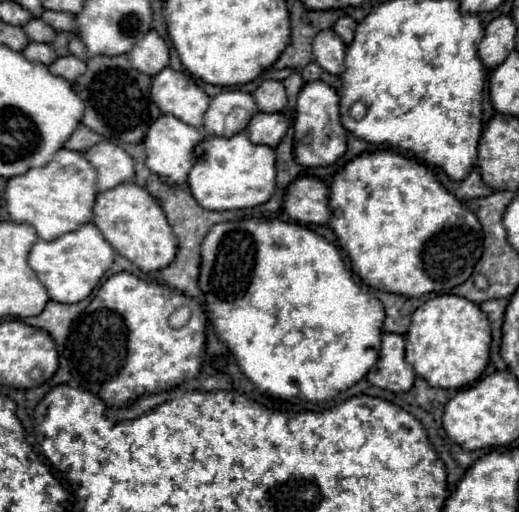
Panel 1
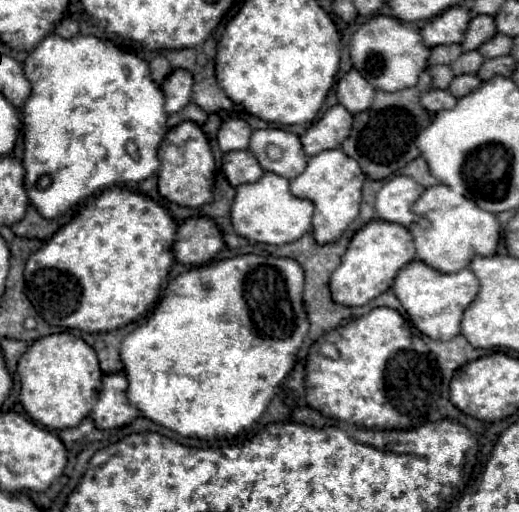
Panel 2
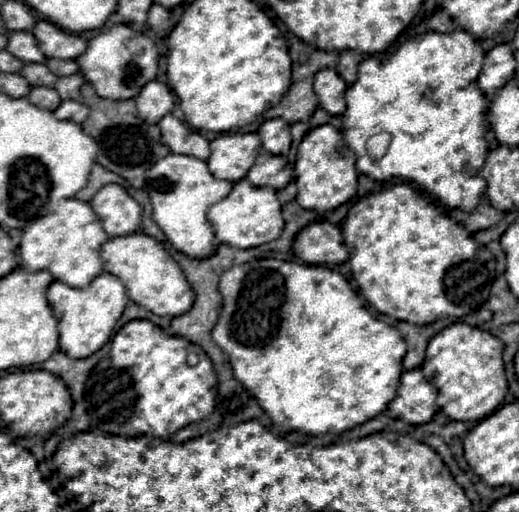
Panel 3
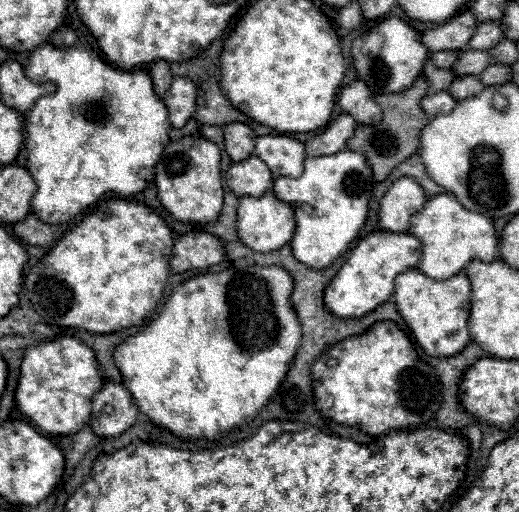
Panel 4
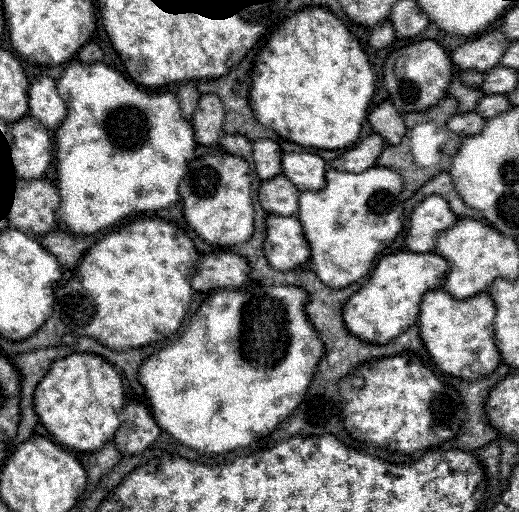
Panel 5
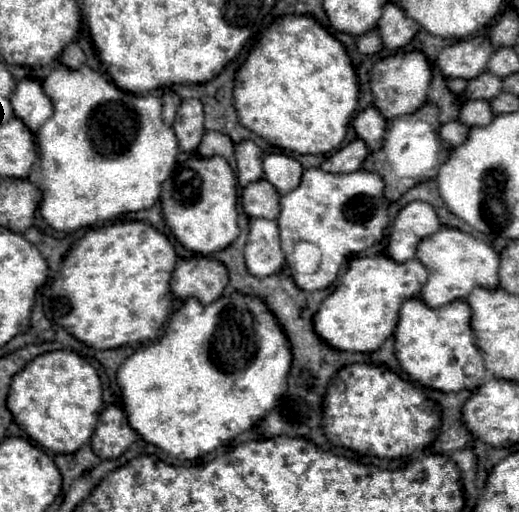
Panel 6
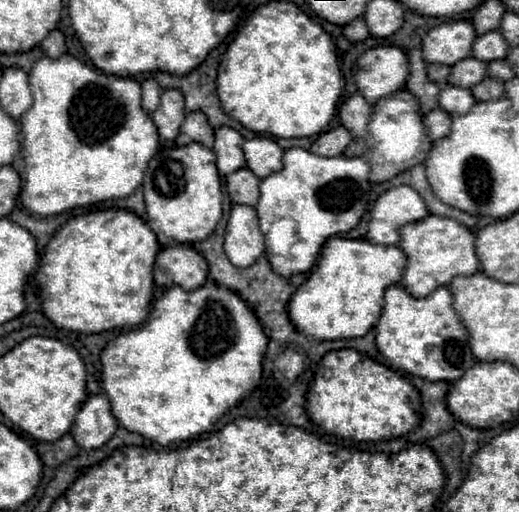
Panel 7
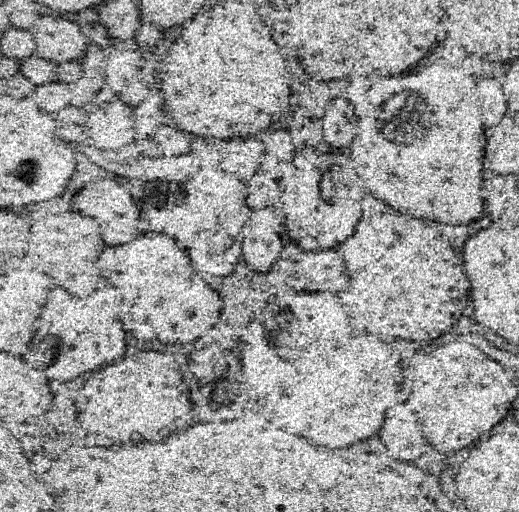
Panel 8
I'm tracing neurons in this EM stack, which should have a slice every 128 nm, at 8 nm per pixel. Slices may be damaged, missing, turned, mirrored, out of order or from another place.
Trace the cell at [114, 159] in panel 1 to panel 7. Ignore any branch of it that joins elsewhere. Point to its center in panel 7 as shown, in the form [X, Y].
[395, 207]

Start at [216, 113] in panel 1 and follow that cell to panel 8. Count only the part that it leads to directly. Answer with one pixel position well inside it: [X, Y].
[241, 160]

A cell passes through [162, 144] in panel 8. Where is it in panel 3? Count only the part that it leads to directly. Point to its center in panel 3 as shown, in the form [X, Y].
[181, 140]

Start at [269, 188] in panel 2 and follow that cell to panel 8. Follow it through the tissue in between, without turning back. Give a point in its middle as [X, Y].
[260, 246]

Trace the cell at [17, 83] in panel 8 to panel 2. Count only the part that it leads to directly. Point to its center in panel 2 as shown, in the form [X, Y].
[505, 66]

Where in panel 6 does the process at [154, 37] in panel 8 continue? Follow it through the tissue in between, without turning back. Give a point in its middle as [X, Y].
[369, 45]

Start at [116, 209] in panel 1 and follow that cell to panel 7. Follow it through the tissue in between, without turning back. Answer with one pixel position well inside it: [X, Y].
[343, 299]

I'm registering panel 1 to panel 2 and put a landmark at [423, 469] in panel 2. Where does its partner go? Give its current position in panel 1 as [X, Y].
[85, 438]

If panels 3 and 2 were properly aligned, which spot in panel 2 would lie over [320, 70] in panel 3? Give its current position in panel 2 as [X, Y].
[188, 74]

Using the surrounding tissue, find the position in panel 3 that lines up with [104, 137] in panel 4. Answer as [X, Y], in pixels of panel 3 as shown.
[407, 129]

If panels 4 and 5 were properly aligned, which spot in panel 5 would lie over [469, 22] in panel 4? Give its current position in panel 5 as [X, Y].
[497, 39]

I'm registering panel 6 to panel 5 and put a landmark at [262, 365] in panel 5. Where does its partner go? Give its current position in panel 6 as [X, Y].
[240, 366]

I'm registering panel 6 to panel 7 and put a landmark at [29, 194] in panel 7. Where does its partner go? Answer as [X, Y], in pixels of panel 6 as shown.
[48, 210]

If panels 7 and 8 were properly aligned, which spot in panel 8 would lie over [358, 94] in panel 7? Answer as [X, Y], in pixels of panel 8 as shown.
[150, 92]

